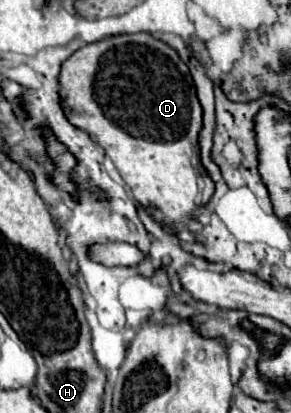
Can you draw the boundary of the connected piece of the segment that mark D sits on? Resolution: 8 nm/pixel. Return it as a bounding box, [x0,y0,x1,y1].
[60,33,214,233]

